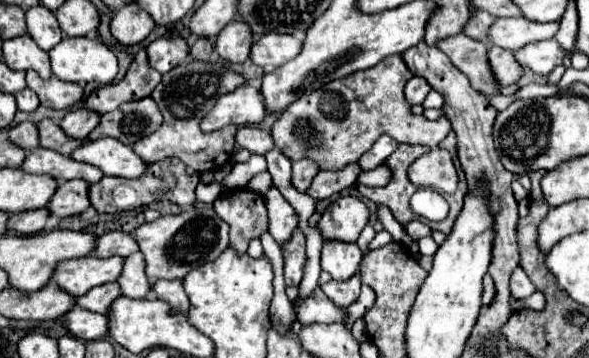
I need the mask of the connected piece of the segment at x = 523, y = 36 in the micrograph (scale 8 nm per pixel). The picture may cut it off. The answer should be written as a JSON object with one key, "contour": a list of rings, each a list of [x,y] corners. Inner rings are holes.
{"contour":[[[498,18],[490,28],[490,42],[516,52],[526,44],[554,38],[558,28],[558,22],[542,24],[528,18]]]}

